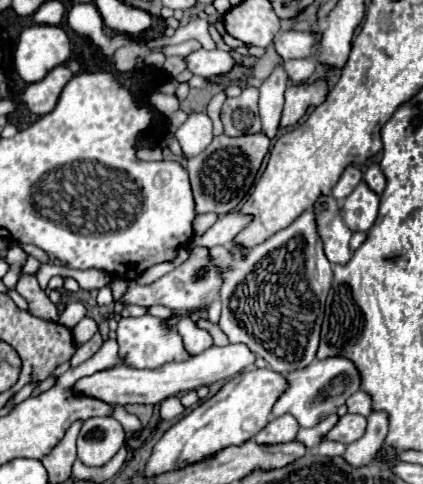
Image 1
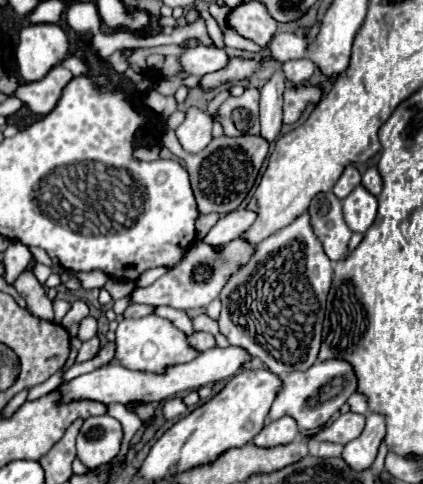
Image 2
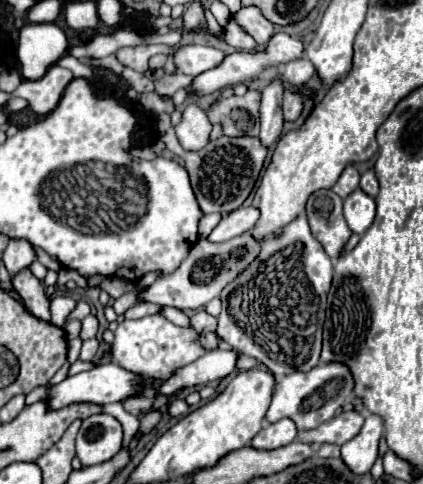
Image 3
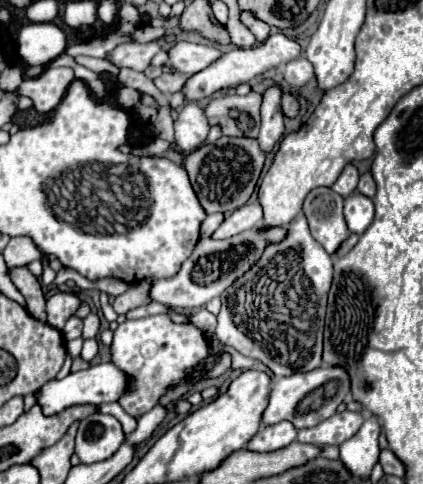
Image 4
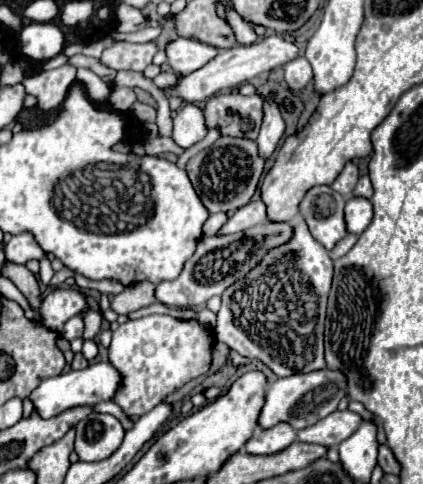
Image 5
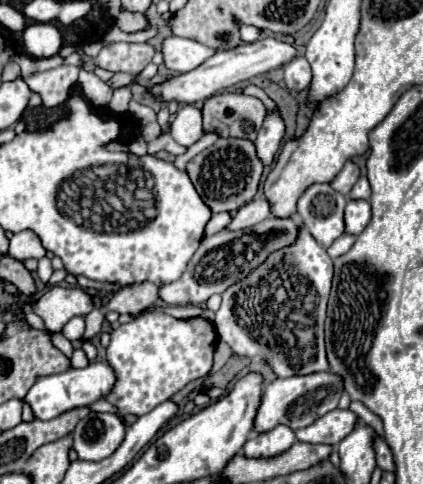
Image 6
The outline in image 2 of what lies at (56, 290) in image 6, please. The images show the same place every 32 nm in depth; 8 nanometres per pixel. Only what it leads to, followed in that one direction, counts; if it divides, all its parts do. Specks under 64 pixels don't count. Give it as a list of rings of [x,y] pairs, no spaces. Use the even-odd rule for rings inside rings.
[[[56,298],[54,302],[52,302],[52,306],[54,306],[54,324],[60,324],[62,322],[62,318],[66,316],[66,312],[70,310],[70,306],[72,306],[72,302],[68,302],[68,300],[60,300],[60,298]]]

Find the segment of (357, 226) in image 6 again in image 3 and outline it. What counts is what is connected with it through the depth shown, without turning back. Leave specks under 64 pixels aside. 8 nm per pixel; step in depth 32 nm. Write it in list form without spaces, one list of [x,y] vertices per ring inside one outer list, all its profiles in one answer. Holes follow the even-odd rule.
[[[354,190],[344,200],[344,218],[348,222],[348,228],[356,234],[364,234],[368,230],[368,226],[374,220],[374,214],[376,214],[374,198],[364,194],[362,190]]]

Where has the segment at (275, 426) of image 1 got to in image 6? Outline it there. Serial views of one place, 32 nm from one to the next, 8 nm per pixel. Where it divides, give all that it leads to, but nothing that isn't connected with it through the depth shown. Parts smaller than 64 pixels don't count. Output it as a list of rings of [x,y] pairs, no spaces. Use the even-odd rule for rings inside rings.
[[[276,426],[264,434],[250,434],[244,444],[246,458],[272,458],[286,452],[296,442],[294,432],[288,426]]]

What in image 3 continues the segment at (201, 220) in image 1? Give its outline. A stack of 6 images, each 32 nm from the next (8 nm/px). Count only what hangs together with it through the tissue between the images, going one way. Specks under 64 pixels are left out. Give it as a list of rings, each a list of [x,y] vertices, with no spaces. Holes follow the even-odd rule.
[[[206,214],[202,220],[200,220],[200,236],[204,234],[204,236],[208,236],[214,228],[216,228],[216,224],[222,220],[222,216],[220,214]]]

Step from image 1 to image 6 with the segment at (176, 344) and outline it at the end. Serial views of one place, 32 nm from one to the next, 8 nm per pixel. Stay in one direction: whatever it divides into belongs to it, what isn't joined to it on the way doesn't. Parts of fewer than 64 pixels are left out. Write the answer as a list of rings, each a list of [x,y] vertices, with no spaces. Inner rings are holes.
[[[146,312],[136,320],[112,330],[106,348],[108,364],[114,370],[116,384],[106,400],[114,404],[120,416],[144,416],[158,404],[172,398],[192,380],[206,376],[212,368],[212,356],[218,336],[214,324],[206,318],[178,320],[164,312]]]

